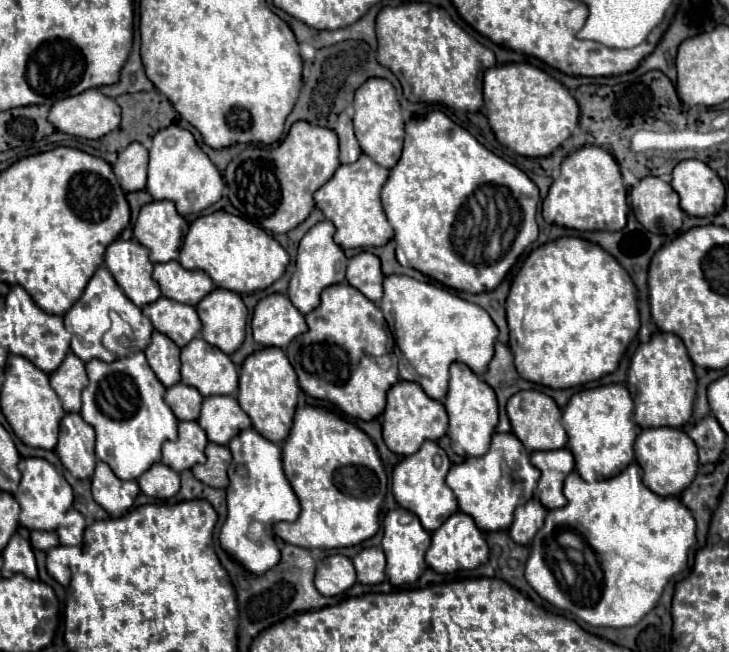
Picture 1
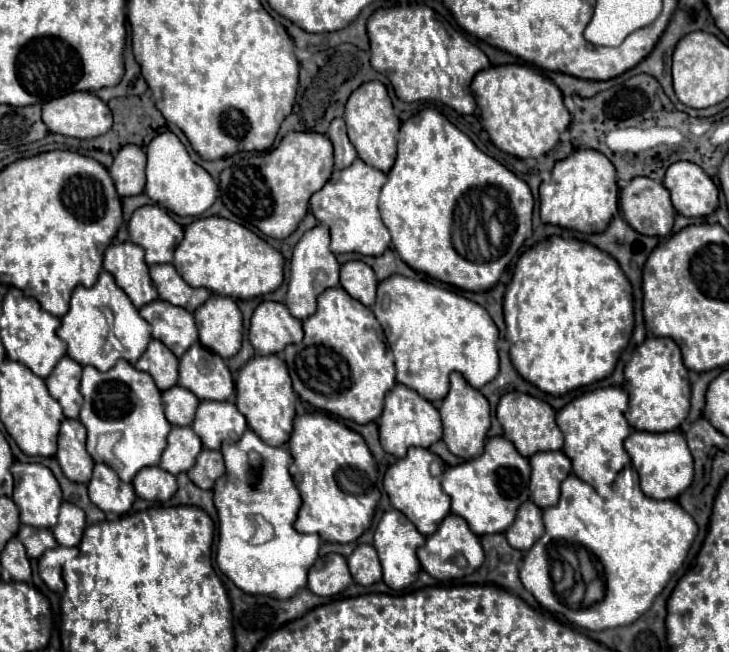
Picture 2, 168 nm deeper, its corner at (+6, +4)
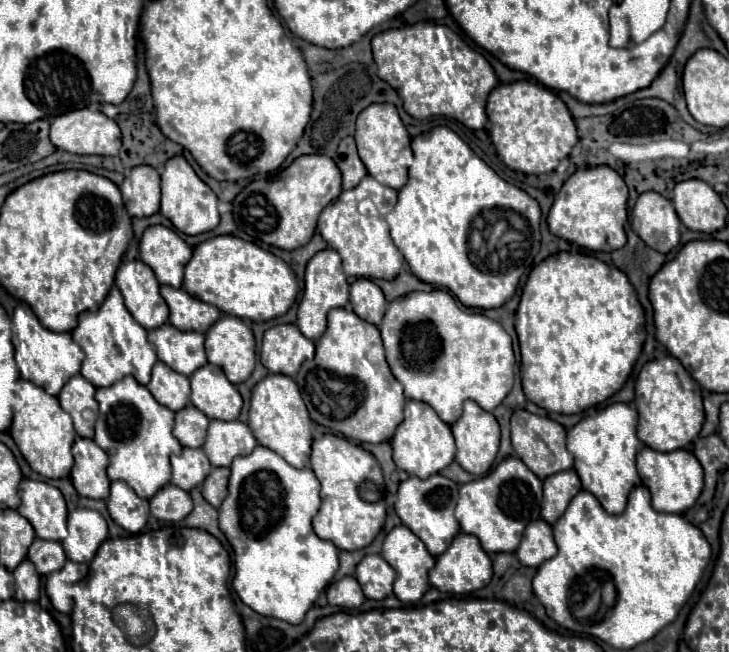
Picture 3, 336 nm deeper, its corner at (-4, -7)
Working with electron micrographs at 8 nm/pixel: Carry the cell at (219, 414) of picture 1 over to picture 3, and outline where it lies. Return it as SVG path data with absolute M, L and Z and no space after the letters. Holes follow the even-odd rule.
M212 420L202 450L212 466L230 466L236 456L248 456L256 444L248 424L240 420Z

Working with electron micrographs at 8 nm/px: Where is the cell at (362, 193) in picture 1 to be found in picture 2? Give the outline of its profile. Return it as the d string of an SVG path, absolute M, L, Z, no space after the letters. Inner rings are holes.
M356 159L348 169L334 171L326 185L310 197L310 211L330 229L330 249L334 253L382 255L390 247L390 233L378 213L378 195L384 181L386 175L382 171Z

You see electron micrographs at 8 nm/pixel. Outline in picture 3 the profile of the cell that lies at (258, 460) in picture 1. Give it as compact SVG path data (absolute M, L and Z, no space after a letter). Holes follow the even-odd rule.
M256 446L248 456L234 458L230 470L228 496L220 506L220 528L234 550L232 586L254 612L288 624L300 624L338 570L338 548L320 540L312 530L312 518L320 508L320 482L312 470L298 470L264 446Z

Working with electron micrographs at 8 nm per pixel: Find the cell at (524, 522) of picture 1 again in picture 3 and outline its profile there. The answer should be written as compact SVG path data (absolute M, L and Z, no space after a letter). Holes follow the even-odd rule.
M534 520L526 526L516 556L522 562L522 566L538 568L542 562L550 560L550 556L556 556L556 552L558 548L554 544L550 524L546 524L544 520Z

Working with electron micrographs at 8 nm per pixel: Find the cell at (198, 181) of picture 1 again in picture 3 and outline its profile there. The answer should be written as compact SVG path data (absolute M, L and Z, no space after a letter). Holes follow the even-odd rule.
M174 156L166 162L162 172L162 206L160 212L174 224L176 230L188 236L196 236L202 232L210 232L218 226L220 214L218 214L218 198L216 194L196 176L192 166L182 158Z

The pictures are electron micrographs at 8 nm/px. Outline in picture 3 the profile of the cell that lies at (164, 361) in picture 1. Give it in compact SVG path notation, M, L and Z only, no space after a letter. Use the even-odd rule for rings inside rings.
M156 362L152 380L146 388L150 388L152 396L160 404L166 404L172 412L178 412L190 404L190 380L162 362Z

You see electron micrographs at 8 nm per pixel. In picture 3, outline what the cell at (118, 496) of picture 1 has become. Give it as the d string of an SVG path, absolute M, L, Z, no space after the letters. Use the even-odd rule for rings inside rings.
M112 482L110 498L106 504L112 520L130 534L138 534L146 526L146 520L150 516L148 500L140 498L126 482Z

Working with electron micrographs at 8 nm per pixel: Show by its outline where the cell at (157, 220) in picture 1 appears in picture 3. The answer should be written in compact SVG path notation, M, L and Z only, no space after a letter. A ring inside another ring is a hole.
M150 226L140 240L140 258L148 264L160 284L182 288L184 266L192 256L192 248L170 228Z

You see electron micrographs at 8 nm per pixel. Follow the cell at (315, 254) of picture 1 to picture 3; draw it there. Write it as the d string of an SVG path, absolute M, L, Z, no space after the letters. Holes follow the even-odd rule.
M328 248L318 252L306 266L306 278L304 278L304 296L298 304L298 322L296 326L308 340L318 340L326 330L326 314L332 308L346 308L348 306L348 280L342 272L340 256L336 250Z

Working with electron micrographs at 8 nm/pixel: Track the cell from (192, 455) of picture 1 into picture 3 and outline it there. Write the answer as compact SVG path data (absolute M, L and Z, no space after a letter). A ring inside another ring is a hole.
M184 448L182 454L170 458L170 466L172 466L172 484L186 492L200 486L202 480L212 470L212 464L202 448Z

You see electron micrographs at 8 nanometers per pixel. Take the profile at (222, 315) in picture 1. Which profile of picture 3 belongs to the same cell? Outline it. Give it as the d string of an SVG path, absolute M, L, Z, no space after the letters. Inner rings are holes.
M222 316L208 332L206 332L206 354L210 364L218 364L224 372L226 378L232 384L242 384L248 380L248 376L254 370L256 362L256 350L254 350L254 334L250 326L236 318L236 316Z

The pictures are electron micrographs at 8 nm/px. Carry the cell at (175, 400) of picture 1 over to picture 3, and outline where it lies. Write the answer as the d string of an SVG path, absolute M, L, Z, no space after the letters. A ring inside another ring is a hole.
M186 406L176 414L174 436L186 448L200 448L206 440L208 424L210 420L200 410L196 410L194 406Z

